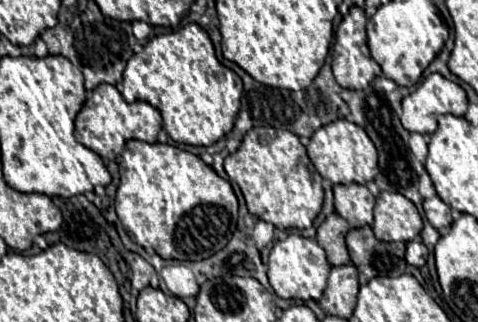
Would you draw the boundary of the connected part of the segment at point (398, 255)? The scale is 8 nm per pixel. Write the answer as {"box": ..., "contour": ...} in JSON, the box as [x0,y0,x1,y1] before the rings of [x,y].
{"box":[346,225,406,285],"contour":[[[370,225],[350,229],[346,235],[346,245],[352,257],[352,263],[362,274],[359,275],[360,285],[366,284],[372,277],[390,275],[398,277],[406,273],[404,243],[386,243],[378,241],[370,229]]]}

